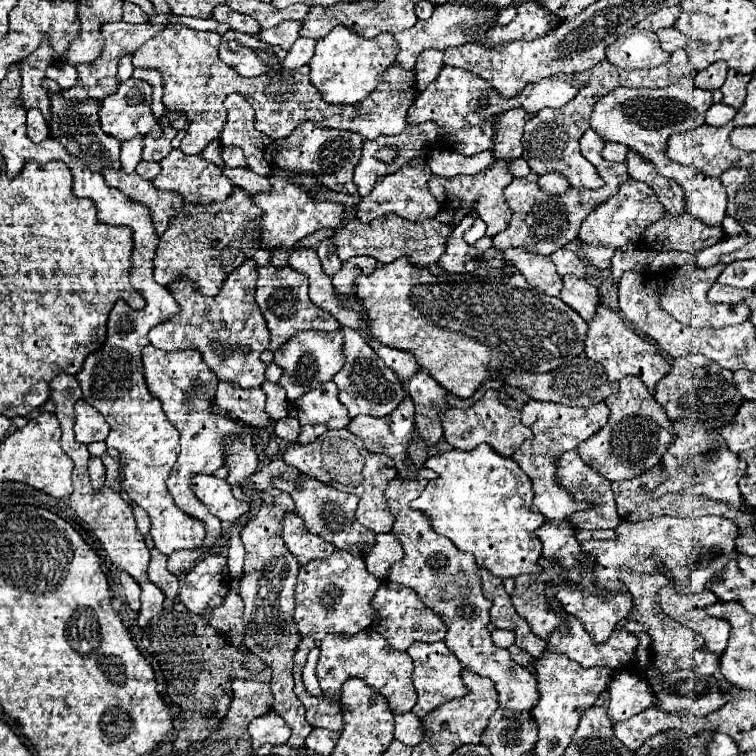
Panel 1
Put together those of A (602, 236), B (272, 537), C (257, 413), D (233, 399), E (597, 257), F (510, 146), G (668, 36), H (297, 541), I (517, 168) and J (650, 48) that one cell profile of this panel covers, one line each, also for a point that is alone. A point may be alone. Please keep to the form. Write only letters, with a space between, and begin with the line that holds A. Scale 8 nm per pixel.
A
B
C D
E
F
G
H
I
J

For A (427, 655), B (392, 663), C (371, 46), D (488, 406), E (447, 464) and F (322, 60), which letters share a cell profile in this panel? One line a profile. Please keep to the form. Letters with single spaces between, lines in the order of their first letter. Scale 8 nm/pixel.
A
B
C F
D
E

